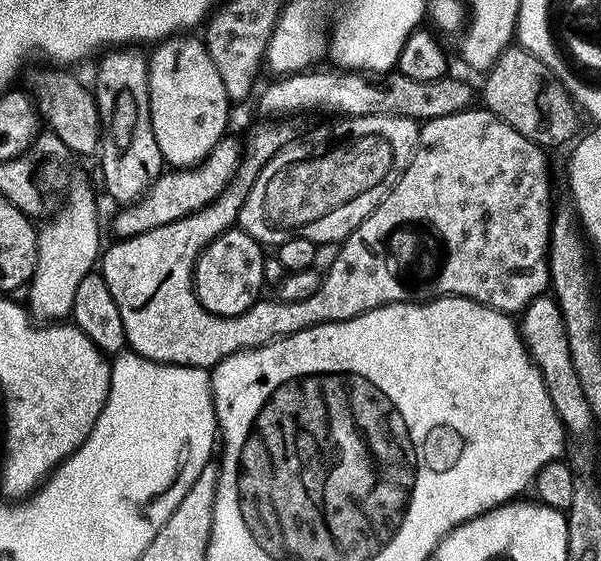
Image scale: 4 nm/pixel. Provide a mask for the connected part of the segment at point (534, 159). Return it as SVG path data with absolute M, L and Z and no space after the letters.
M476 108L442 115L442 119L430 119L419 126L420 138L406 171L382 203L358 223L351 235L339 242L338 259L323 274L318 291L314 291L310 299L294 302L260 299L254 311L236 317L220 317L203 309L192 288L196 261L215 237L237 224L236 212L243 207L247 197L249 200L256 176L264 164L294 140L287 120L261 120L261 125L253 127L248 141L246 137L238 171L222 191L219 201L212 201L205 209L174 223L166 223L166 227L154 227L142 235L113 240L113 245L103 250L98 269L106 287L110 287L110 295L114 295L114 303L118 303L127 348L163 365L195 365L197 369L208 369L243 349L269 345L279 337L289 337L322 323L354 319L366 311L399 301L469 297L471 301L488 305L500 313L519 314L535 297L549 292L552 279L548 266L548 236L552 233L554 204L552 177L548 174L548 157L544 154L547 152L526 139L526 135L518 135L514 127L507 125L501 117L495 117L487 108Z

